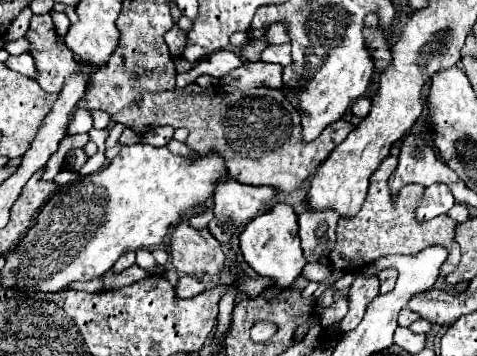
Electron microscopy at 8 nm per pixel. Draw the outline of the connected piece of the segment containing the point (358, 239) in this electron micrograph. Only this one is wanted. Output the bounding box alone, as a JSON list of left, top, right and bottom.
[330,156,460,276]

